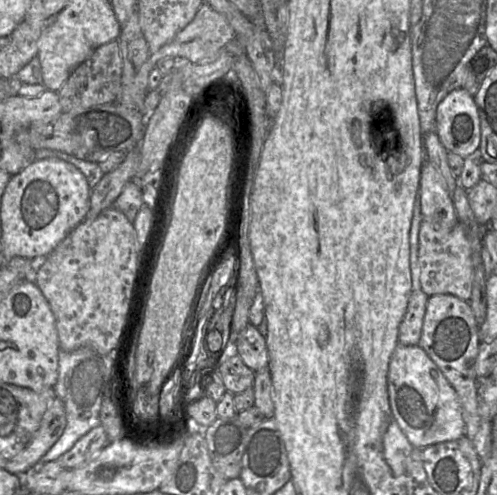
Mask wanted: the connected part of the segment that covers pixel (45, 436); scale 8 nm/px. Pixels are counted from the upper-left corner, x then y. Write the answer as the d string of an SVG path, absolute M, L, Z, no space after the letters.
M56 397L45 412L40 427L30 443L13 459L6 462L5 470L18 476L25 474L58 441L65 430L66 423L65 405Z

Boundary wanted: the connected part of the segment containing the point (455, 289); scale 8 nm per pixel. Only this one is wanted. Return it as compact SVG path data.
M423 219L419 230L418 261L420 289L425 294L451 294L464 301L470 299L473 285L471 247L460 221L454 227L441 227Z

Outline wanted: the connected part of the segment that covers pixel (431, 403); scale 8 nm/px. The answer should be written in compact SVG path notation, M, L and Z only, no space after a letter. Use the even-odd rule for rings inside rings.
M398 343L389 363L387 381L392 413L413 447L423 449L466 435L455 389L420 345L404 346Z

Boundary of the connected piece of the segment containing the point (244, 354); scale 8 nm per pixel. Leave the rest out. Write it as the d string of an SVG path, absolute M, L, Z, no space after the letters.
M251 323L246 326L236 340L236 354L254 372L268 367L269 356L266 338Z

